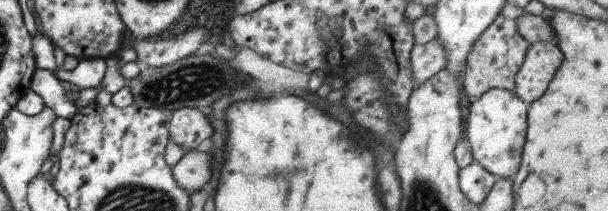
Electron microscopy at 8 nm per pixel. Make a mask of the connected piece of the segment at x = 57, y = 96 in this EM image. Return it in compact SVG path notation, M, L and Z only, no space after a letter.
M36 68L30 80L30 88L43 101L44 106L53 110L57 117L70 120L75 114L76 107L67 99L63 86L59 84L58 76L45 69Z

